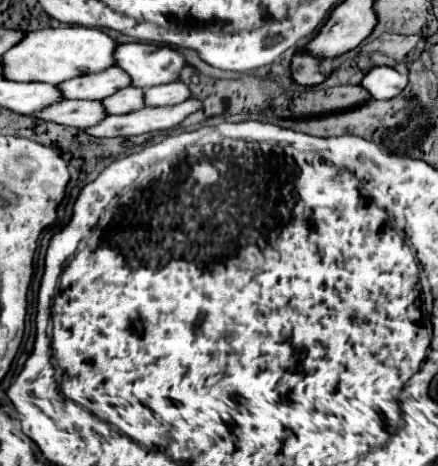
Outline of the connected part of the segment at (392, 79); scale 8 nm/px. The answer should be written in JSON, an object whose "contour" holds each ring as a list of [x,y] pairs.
{"contour":[[[390,66],[372,68],[360,82],[360,86],[366,88],[374,100],[394,98],[404,90],[406,84],[408,84],[408,78]]]}

